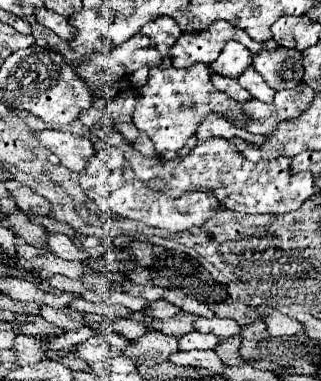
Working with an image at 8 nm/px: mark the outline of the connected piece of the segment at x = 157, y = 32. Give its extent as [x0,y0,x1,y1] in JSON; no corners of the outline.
[141,17,181,57]

